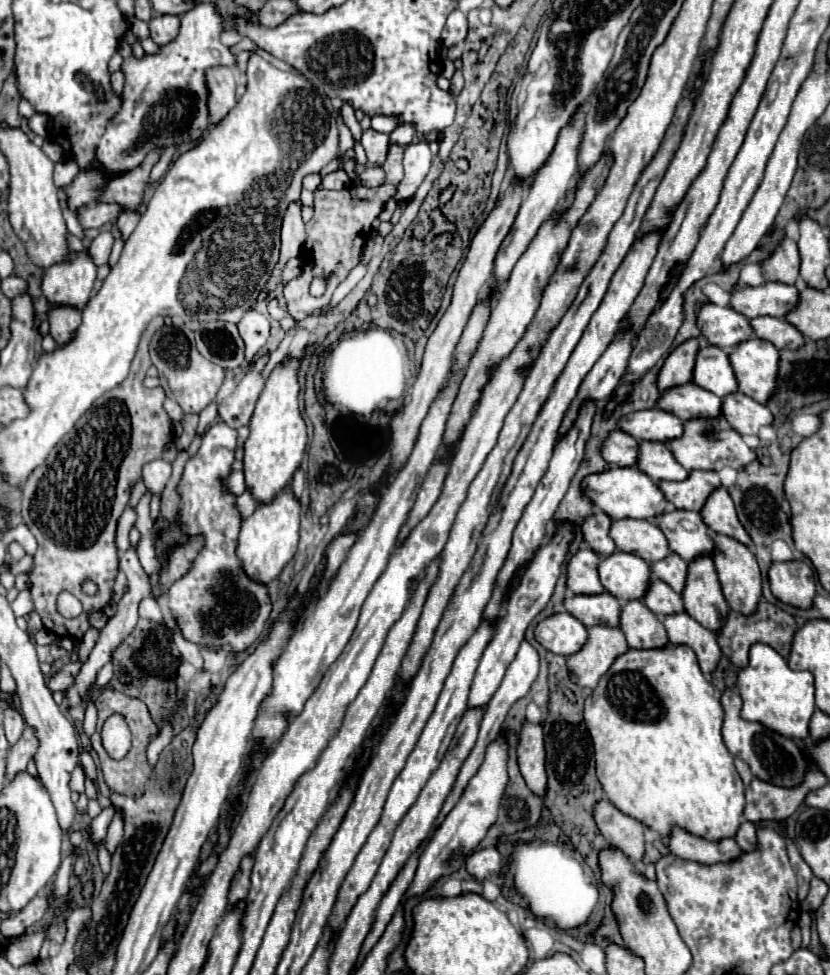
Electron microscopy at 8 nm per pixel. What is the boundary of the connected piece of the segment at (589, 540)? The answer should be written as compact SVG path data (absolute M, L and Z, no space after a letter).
M594 510L590 516L582 520L582 538L600 556L608 556L616 550L612 538L608 536L610 524L612 520L602 510Z

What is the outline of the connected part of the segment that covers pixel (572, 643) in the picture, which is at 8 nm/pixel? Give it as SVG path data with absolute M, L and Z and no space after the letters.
M558 612L536 624L534 638L548 652L570 656L584 646L584 642L588 640L588 632L586 626L578 622L572 614Z

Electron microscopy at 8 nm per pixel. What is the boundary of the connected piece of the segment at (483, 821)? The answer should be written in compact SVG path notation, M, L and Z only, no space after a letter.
M500 736L496 738L488 748L486 748L486 758L480 766L480 770L476 772L476 776L470 780L470 784L466 786L460 802L454 806L454 810L446 816L446 820L442 822L440 828L434 830L432 840L428 842L428 846L424 848L424 852L420 854L420 862L418 862L418 870L414 876L412 886L406 892L408 896L414 894L422 894L426 892L438 878L458 870L466 856L472 854L472 850L480 844L480 840L486 836L488 828L496 822L498 816L498 806L500 806L500 798L502 792L508 784L508 774L506 774L506 756L508 756L508 744L506 740Z

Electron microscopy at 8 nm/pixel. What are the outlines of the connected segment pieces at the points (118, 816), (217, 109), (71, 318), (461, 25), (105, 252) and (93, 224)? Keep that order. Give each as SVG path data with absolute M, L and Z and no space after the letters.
M116 810L114 818L110 822L110 828L108 828L108 836L106 836L106 846L108 846L110 854L116 850L120 840L122 840L122 810Z
M220 66L208 70L208 108L210 108L210 122L218 124L226 114L236 106L236 82L232 68Z
M52 304L48 308L48 322L50 322L50 334L56 340L58 346L66 344L76 328L80 326L80 310L74 306L62 306L62 304Z
M454 10L448 20L446 20L446 26L442 30L442 44L444 46L454 46L458 42L462 42L466 38L466 30L468 30L468 22L466 22L466 16L460 12L460 10Z
M102 232L94 238L92 246L90 246L90 254L94 258L94 262L100 266L100 264L106 264L108 258L110 258L110 250L112 250L112 244L114 244L114 236L110 232Z
M96 204L96 206L90 206L86 210L82 210L78 214L78 222L82 228L100 228L102 224L110 222L110 220L116 220L120 214L122 214L122 206L120 204Z

